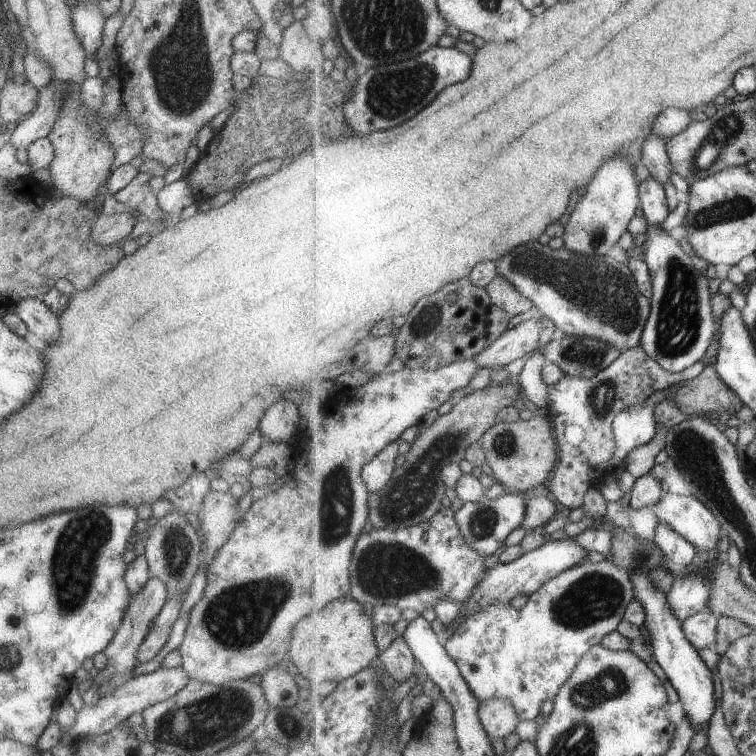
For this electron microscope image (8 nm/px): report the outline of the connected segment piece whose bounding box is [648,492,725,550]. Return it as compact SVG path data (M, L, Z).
M664 494L660 504L648 506L656 512L659 524L668 524L697 548L716 550L725 534L720 518L696 497Z

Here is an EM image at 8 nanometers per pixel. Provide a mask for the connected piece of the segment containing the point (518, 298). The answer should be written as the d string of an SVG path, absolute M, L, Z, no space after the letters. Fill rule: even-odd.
M500 273L498 278L487 287L487 290L496 306L500 306L513 317L522 315L535 306L534 300L524 296L508 278L504 278Z

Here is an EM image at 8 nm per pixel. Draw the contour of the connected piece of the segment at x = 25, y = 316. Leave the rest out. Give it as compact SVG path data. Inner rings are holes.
M28 298L14 305L17 316L26 324L29 332L44 340L46 346L60 336L58 315L48 310L41 299Z

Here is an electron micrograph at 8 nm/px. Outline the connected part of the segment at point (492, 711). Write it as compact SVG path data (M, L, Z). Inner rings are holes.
M492 698L481 702L480 718L490 738L504 738L516 732L520 724L520 714L512 702L506 698Z

